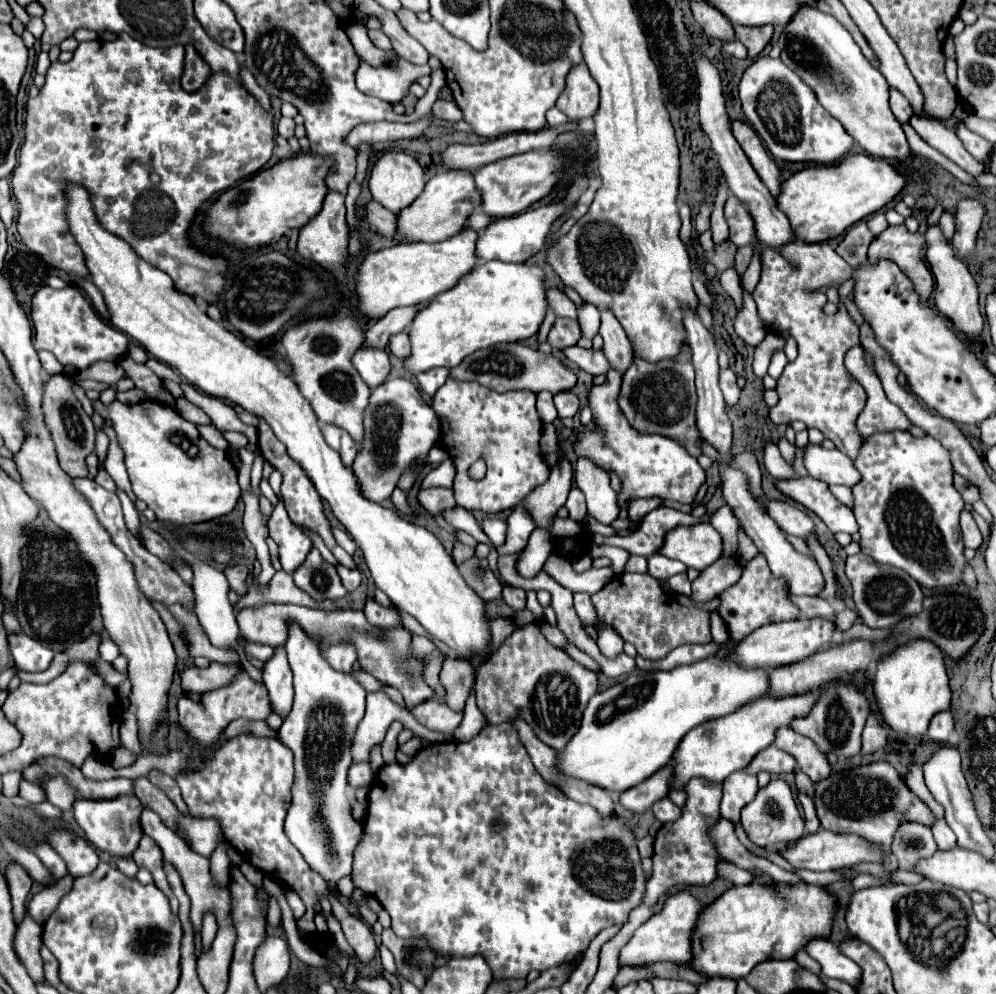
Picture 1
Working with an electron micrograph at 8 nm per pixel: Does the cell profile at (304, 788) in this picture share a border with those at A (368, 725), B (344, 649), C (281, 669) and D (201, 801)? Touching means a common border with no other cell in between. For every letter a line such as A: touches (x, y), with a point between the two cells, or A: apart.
A: touches (356, 729)
B: touches (331, 665)
C: touches (292, 681)
D: touches (288, 810)

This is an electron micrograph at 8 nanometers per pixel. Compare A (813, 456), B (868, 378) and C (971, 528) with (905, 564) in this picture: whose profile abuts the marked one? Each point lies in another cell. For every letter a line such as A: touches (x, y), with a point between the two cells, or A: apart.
A: touches (859, 472)
B: touches (887, 431)
C: touches (960, 529)

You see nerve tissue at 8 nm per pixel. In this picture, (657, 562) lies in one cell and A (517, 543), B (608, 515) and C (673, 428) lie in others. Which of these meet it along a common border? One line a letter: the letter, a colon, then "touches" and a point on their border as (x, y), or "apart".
A: apart
B: apart
C: apart

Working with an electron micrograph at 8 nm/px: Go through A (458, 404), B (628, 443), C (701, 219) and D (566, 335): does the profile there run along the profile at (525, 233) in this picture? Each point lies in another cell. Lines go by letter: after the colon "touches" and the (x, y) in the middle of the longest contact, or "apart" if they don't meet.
A: apart
B: apart
C: apart
D: apart

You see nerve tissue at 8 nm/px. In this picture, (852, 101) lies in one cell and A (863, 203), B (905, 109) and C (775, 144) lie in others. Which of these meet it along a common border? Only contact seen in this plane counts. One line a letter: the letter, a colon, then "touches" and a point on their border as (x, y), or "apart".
A: touches (877, 157)
B: touches (890, 108)
C: touches (817, 100)

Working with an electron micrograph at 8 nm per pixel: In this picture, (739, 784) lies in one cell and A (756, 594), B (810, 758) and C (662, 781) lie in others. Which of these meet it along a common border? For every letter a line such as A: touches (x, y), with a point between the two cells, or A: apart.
A: apart
B: apart
C: apart

